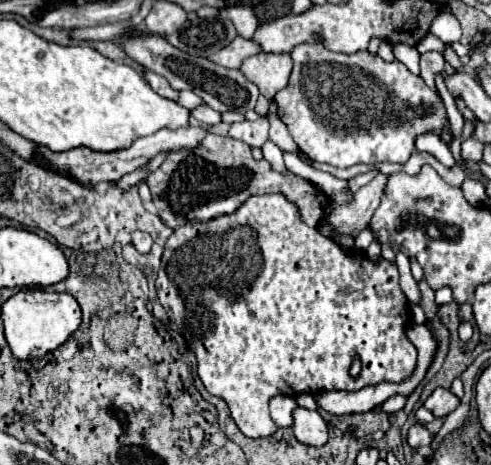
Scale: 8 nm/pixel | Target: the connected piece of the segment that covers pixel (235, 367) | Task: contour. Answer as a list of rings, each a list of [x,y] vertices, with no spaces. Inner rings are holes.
[[[263,194],[263,196],[251,196],[245,200],[233,214],[225,214],[219,218],[213,218],[209,222],[189,222],[181,228],[177,228],[171,238],[165,244],[163,256],[161,256],[161,268],[159,276],[155,280],[157,296],[161,306],[165,308],[171,330],[181,334],[187,346],[197,356],[197,374],[207,388],[209,394],[223,398],[229,404],[231,418],[239,426],[239,430],[249,438],[265,438],[271,436],[277,426],[273,424],[269,416],[269,398],[275,394],[287,394],[287,396],[299,396],[303,392],[317,394],[321,390],[359,390],[371,384],[379,382],[401,382],[413,374],[415,362],[417,362],[417,350],[405,336],[405,328],[411,324],[409,312],[407,312],[407,298],[399,288],[399,270],[395,264],[389,264],[387,260],[381,260],[379,264],[373,264],[363,252],[359,254],[345,254],[337,244],[333,244],[331,238],[321,236],[315,228],[309,228],[301,218],[295,204],[285,200],[281,194]],[[359,356],[363,362],[363,370],[359,378],[349,376],[351,360]]]

